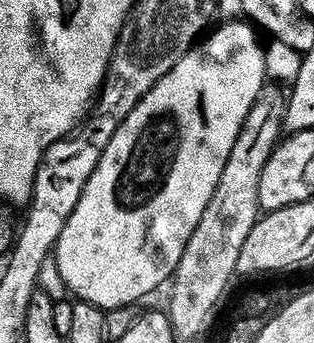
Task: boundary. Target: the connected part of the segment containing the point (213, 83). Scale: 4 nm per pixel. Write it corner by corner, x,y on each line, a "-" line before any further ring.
234,20
231,24
222,24
214,33
211,31
205,39
195,43
189,52
185,52
180,58
180,62
176,62
176,66
172,66
172,70
168,70
168,74
164,74
164,78
157,80
152,86
152,90
148,90
148,94
144,94
144,98
140,98
140,102
136,102
136,106
132,106
128,118
124,118
124,122
120,122
120,126
112,134
108,146
104,150
104,154
100,154
100,162
96,162
96,170
93,170
83,186
79,201
76,202
75,209
72,210
70,217
64,224
63,232
52,252
53,259
58,259
58,272
62,275
63,282
75,292
76,295
74,296
79,301
86,301
103,310
122,308
125,304
130,304
133,300
148,295
153,288
160,287
162,283
165,285
173,276
174,269
178,267
185,246
189,242
189,236
197,227
201,215
204,214
204,210
212,198
217,180
220,178
225,162
229,158
229,152
241,132
242,124
268,80
265,68
266,49
263,41
258,41
259,33
254,24
243,23

